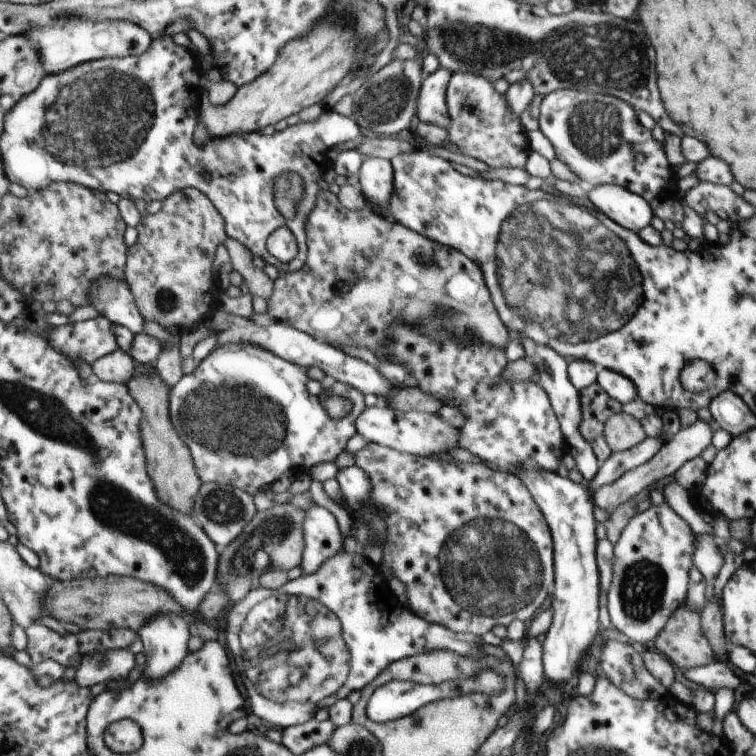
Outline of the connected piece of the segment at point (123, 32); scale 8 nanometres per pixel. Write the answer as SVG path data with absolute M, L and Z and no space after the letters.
M58 19L51 25L33 28L23 35L27 37L40 52L46 66L47 74L65 72L74 66L84 65L85 62L106 59L107 57L134 57L147 52L153 44L153 35L136 23L125 20L106 20L94 23L87 19Z

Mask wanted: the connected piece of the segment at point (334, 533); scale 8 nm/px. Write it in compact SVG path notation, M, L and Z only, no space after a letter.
M312 504L305 510L304 550L299 568L303 575L310 575L323 561L342 550L342 534L335 518L324 507Z

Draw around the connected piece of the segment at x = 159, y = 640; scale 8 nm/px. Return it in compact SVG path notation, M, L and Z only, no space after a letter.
M175 613L152 616L137 633L148 660L142 676L163 678L173 672L187 654L187 622Z

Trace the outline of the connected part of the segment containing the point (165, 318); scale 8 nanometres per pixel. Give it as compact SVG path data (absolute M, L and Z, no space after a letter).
M185 188L178 190L169 197L165 198L162 209L158 213L147 214L144 216L142 221L139 223L139 226L136 226L136 229L138 230L137 242L131 246L127 252L128 264L126 266L126 279L129 281L141 314L147 321L158 322L166 329L185 329L185 332L195 329L197 324L201 323L206 318L208 313L219 309L219 302L217 301L217 298L219 298L221 290L217 287L217 282L215 282L215 278L213 278L212 262L217 246L225 240L224 219L222 218L220 212L216 209L213 202L211 202L209 198L207 198L207 196L205 196L205 194L203 194L200 190Z

